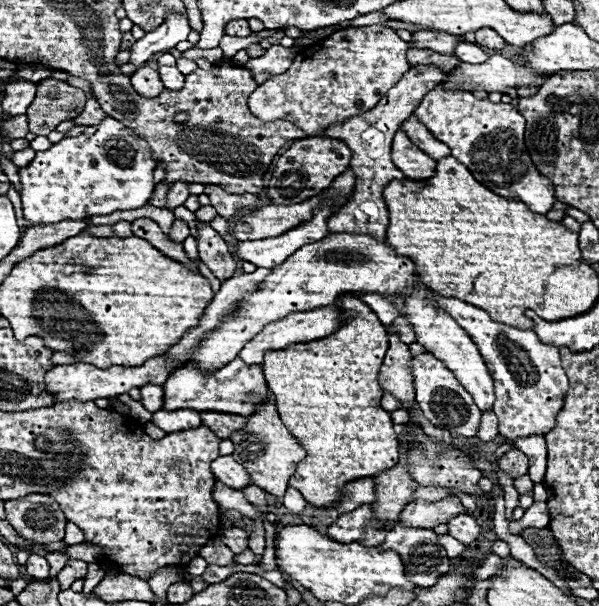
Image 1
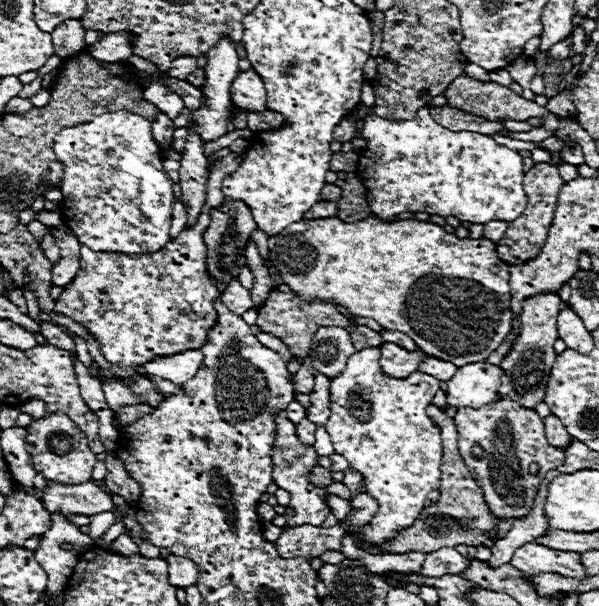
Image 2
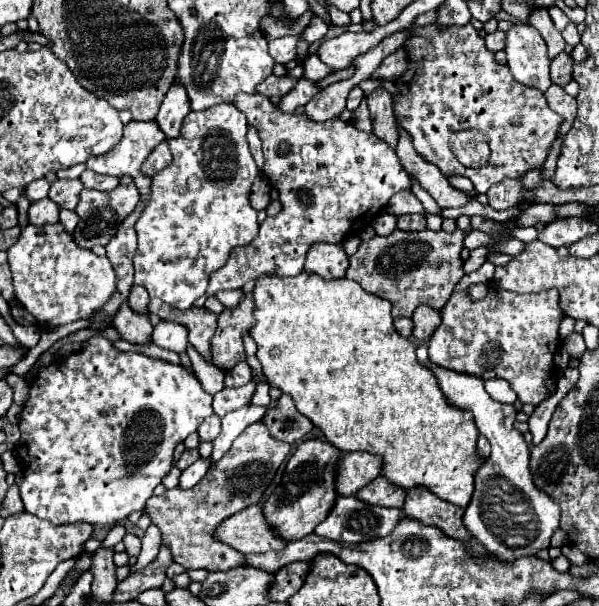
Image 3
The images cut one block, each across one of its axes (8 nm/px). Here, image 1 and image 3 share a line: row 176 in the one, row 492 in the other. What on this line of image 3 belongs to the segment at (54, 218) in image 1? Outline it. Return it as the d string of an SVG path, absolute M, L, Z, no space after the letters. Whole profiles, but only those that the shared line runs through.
M92 336L86 340L86 346L68 356L66 360L58 360L52 362L50 366L42 368L32 386L30 386L30 398L22 408L22 418L20 418L20 440L16 444L16 454L22 460L22 484L20 484L20 496L22 502L26 506L26 512L50 520L52 524L66 524L66 522L90 522L94 526L114 526L122 520L128 518L130 512L134 510L144 510L146 500L152 496L154 488L162 482L162 478L170 472L172 468L172 454L174 448L186 440L186 436L190 436L192 432L198 430L198 426L212 416L212 396L208 392L202 390L202 384L198 382L198 378L188 372L182 366L174 366L166 360L158 360L146 354L138 354L138 352L122 352L118 348L112 346L112 342L106 336Z

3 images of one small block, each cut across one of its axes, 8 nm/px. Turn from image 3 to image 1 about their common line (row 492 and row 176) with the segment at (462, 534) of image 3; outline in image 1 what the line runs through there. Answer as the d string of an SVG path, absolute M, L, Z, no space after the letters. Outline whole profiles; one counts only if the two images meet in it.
M404 132L394 134L392 160L394 160L396 168L402 170L408 180L426 180L426 178L434 176L436 160L432 160L416 144L410 144L410 138Z

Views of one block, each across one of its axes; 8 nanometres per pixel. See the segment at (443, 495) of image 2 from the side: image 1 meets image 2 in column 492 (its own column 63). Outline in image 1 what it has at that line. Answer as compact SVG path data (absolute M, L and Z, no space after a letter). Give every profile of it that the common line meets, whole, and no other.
M46 494L6 500L6 520L30 542L50 544L64 540L66 518L58 504Z

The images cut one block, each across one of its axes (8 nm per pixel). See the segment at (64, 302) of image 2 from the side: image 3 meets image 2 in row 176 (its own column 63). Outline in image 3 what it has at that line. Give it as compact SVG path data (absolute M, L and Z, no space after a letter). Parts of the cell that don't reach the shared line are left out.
M60 210L60 222L62 222L62 224L66 226L66 230L72 234L74 228L76 228L76 224L80 222L80 218L78 218L78 214L72 212L72 210Z

